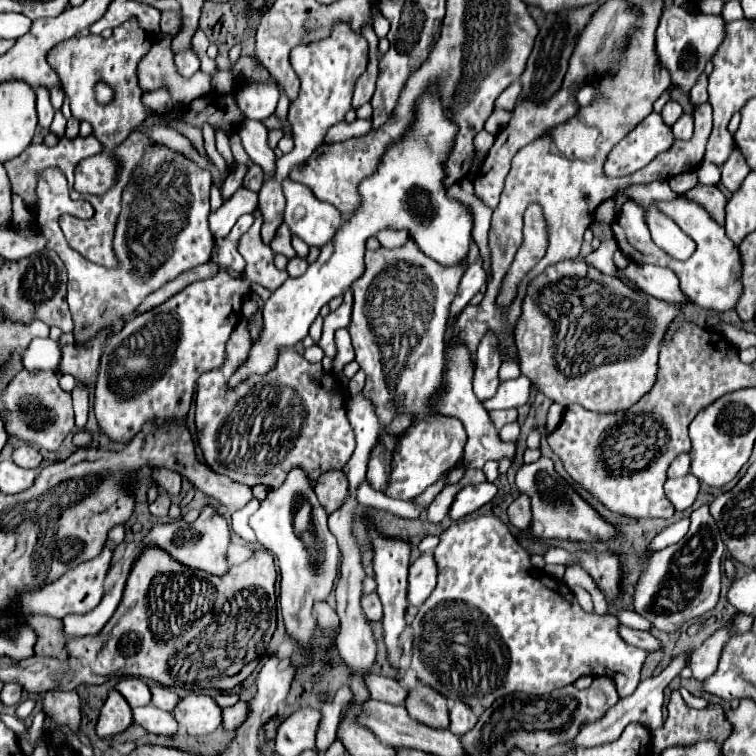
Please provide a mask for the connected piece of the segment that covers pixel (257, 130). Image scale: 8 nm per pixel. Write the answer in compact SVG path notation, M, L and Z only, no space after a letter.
M245 119L241 123L241 127L239 127L239 135L241 135L243 147L245 147L247 155L251 157L251 161L261 165L265 175L271 177L275 173L275 153L267 145L267 129L265 129L265 125Z

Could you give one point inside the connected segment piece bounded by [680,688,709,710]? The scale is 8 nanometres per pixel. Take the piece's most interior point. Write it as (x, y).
(699, 703)

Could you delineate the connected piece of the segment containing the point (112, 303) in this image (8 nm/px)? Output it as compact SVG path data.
M157 143L147 147L147 155L143 155L139 167L131 175L131 183L123 189L123 211L117 219L113 243L119 269L99 267L67 245L63 231L57 225L61 213L91 219L95 210L89 201L73 201L69 197L67 177L57 167L43 171L35 191L39 197L39 231L47 237L47 247L59 253L69 273L67 301L75 321L77 343L85 343L107 325L113 327L111 333L119 331L125 319L133 319L135 307L149 293L211 259L211 251L215 247L207 221L211 175L189 157L169 149L167 145Z

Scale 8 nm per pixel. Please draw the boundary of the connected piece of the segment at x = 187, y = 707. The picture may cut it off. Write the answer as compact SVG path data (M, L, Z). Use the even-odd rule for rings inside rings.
M187 695L173 709L177 723L195 737L213 733L221 725L221 707L209 695Z

